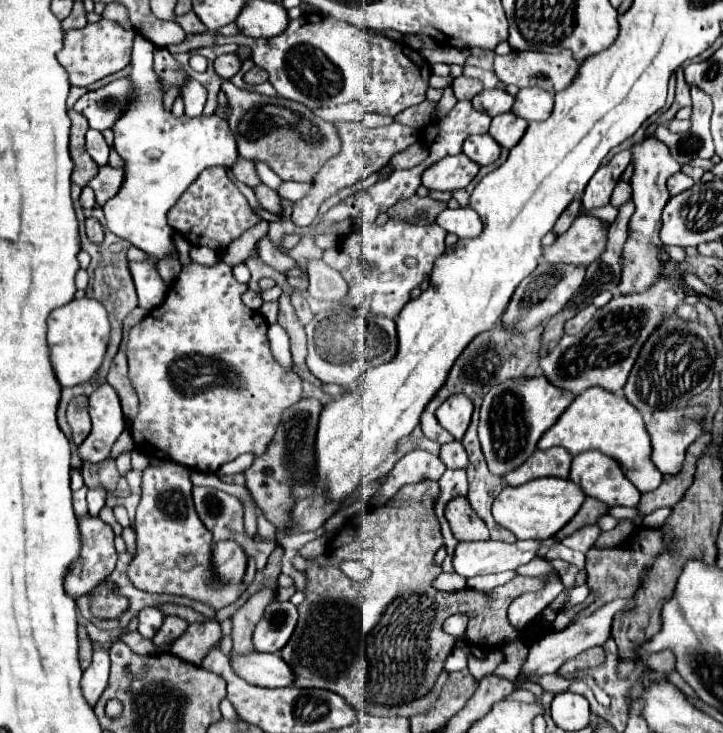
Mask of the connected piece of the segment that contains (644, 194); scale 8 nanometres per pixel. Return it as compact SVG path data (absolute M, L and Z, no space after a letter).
M645 137L641 143L631 147L631 161L633 161L633 175L631 175L631 187L633 187L633 203L635 213L629 221L629 239L623 249L623 277L619 283L621 293L639 293L645 291L649 285L659 281L659 277L665 273L663 267L663 255L657 251L661 245L659 241L659 229L661 229L661 211L665 203L669 201L669 193L665 187L667 177L681 171L681 165L671 157L667 145L659 141L657 137Z

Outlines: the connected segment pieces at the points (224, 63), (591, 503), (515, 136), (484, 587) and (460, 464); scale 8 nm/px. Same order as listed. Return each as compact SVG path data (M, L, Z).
M231 53L231 55L221 55L221 57L215 59L213 67L215 67L215 73L217 73L219 77L231 79L231 77L241 69L241 61L239 61L237 55L233 55L233 53Z
M587 497L585 503L581 505L581 509L577 511L577 515L565 525L565 529L561 529L561 531L557 533L557 539L563 539L563 537L571 535L573 531L581 529L581 527L587 525L587 523L595 523L597 517L599 517L599 515L605 515L605 513L607 513L607 505L605 505L605 503Z
M511 111L497 115L491 123L489 135L505 149L511 149L513 145L517 145L521 141L521 137L525 135L527 129L527 121L515 117Z
M505 571L497 575L481 575L481 577L471 577L467 579L467 587L475 589L479 593L491 593L495 587L505 585L509 579L515 577L515 571Z
M461 441L443 443L439 457L447 465L447 469L463 469L463 467L467 467L467 453L465 453Z

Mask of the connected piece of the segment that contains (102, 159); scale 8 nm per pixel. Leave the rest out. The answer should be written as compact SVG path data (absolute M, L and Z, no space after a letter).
M89 129L87 131L87 153L93 157L93 161L97 165L105 165L107 157L109 157L109 147L105 143L103 133L99 133L97 129Z

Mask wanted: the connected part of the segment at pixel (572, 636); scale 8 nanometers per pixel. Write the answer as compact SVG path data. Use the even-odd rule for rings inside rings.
M615 599L607 605L603 605L601 609L597 609L593 615L589 615L587 619L581 619L573 625L569 625L567 629L563 631L549 631L545 633L537 643L531 645L531 653L527 657L527 661L523 663L521 671L519 671L519 677L517 677L517 683L523 685L523 675L533 675L533 677L539 677L539 675L547 675L547 673L557 673L559 667L567 661L567 659L573 659L577 657L579 653L583 653L585 649L589 647L595 647L595 645L601 645L607 641L609 633L611 633L611 621L613 621L613 615L623 611L623 609L631 609L633 607L633 601L631 599Z

